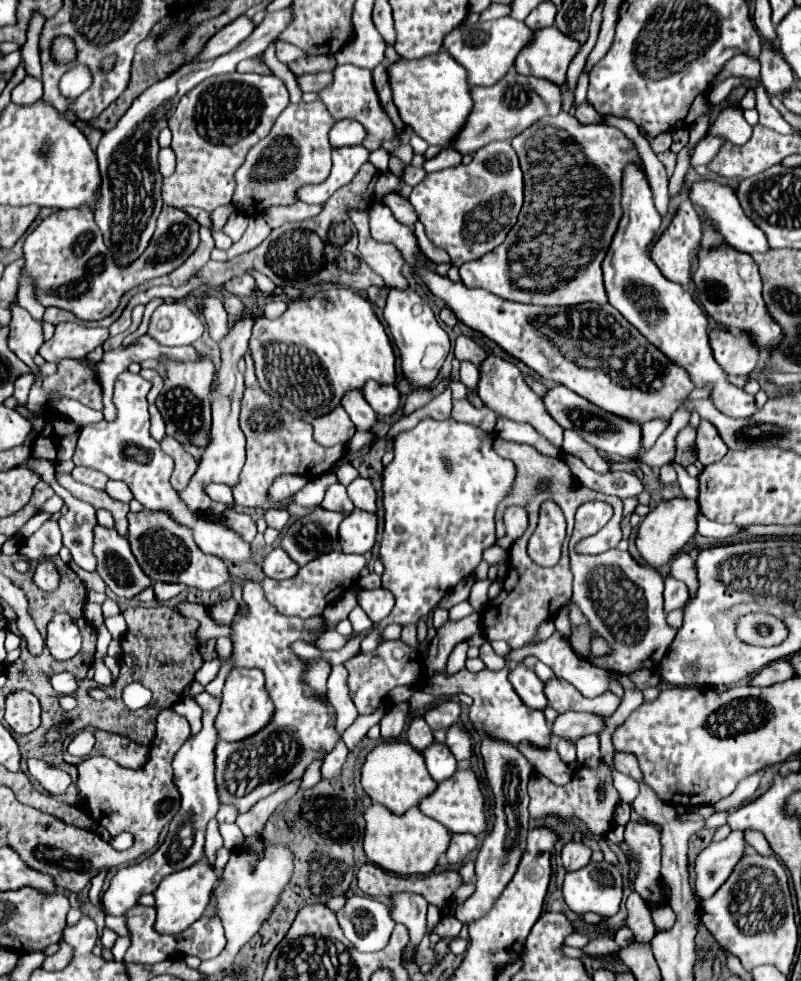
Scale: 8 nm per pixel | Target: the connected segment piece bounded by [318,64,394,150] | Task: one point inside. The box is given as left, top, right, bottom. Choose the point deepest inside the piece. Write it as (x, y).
(351, 95)

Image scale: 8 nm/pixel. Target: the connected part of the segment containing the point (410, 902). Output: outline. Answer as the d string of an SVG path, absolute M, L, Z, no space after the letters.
M394 894L390 898L390 910L392 920L404 924L410 930L410 942L404 948L404 962L414 962L416 948L420 946L420 940L424 938L426 930L428 902L420 894Z

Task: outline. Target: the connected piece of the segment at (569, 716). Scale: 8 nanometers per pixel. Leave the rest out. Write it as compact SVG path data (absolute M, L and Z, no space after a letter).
M566 712L560 714L552 726L552 734L558 738L584 738L588 734L600 736L606 730L608 716L602 714L584 714L584 712Z

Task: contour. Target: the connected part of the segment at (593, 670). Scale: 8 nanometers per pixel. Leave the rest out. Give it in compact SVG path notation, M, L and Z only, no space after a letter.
M554 632L544 642L512 650L508 658L514 662L522 662L530 654L538 656L538 660L550 666L558 678L574 684L584 696L592 698L608 690L608 672L604 668L588 664L578 654L574 654L568 642L564 642L558 632Z

